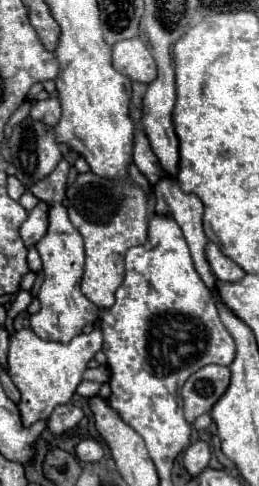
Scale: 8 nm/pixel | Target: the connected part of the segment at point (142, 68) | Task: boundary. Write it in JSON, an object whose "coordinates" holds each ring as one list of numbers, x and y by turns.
{"coordinates":[[138,37,124,39,114,45,112,65,116,71,130,77,132,81,152,83,156,79,154,57]]}

